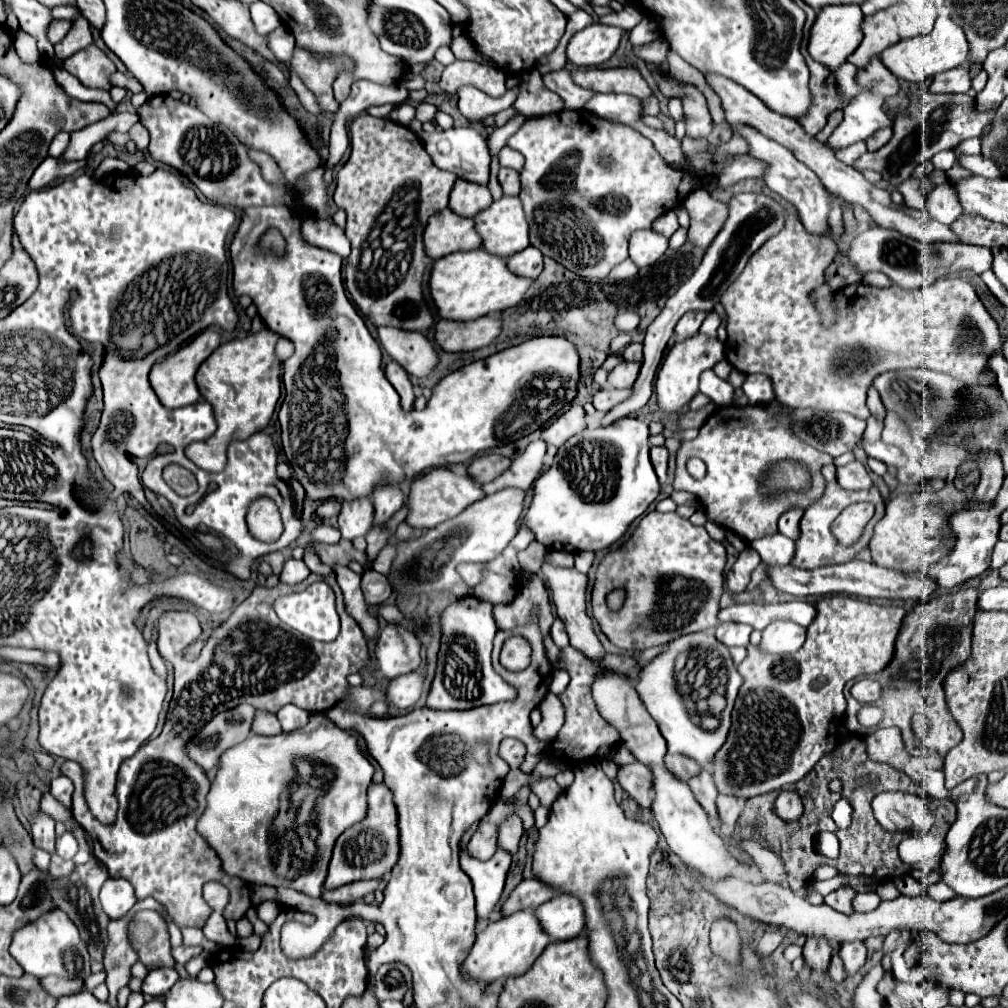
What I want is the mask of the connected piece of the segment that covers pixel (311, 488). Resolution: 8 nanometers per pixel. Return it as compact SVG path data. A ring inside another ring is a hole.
M245 208L241 224L233 234L229 252L233 262L235 296L251 296L265 326L295 344L295 356L283 364L283 384L287 396L279 410L279 422L283 430L283 452L311 500L353 500L359 496L369 496L379 482L397 484L405 476L415 476L425 468L469 462L483 450L515 442L521 436L529 436L531 432L543 428L555 414L565 410L567 392L569 404L577 396L577 346L567 336L535 336L519 346L505 348L485 360L471 362L447 374L433 388L433 396L423 412L403 412L399 394L383 376L379 344L369 334L363 318L357 314L355 306L345 294L341 256L305 244L305 240L301 240L301 220L291 208ZM275 226L287 242L285 254L281 256L259 246L261 236ZM547 382L553 382L553 396L549 396L545 390L549 388Z

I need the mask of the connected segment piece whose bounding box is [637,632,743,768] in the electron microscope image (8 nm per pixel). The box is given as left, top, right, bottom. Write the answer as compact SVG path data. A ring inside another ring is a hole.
M695 632L695 634L685 634L685 636L679 636L677 640L669 642L667 644L667 650L663 650L659 656L655 656L649 664L645 664L639 672L639 682L637 682L637 692L641 696L641 700L645 702L645 708L647 712L651 714L651 718L657 722L663 738L667 740L669 744L669 752L679 752L679 754L685 754L685 756L691 756L693 760L697 760L703 768L707 768L711 764L711 758L713 754L717 752L717 748L723 746L725 738L727 738L727 732L731 727L731 712L735 704L735 698L737 698L737 690L741 686L743 678L741 674L737 672L733 660L731 660L731 654L727 650L727 646L723 646L721 642L717 642L715 634L713 632ZM695 646L705 646L705 648L711 648L711 650L717 650L723 660L725 660L725 668L727 668L727 676L729 680L725 685L725 698L726 707L720 714L719 726L717 730L709 732L709 730L701 730L689 716L687 716L687 708L683 704L683 698L679 696L677 688L675 688L675 658L679 652L683 650L689 650L689 648L695 648Z

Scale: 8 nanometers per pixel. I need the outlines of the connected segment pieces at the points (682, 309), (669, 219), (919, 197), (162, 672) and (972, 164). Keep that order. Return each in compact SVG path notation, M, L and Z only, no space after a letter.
M747 192L747 194L735 194L729 200L729 218L723 226L723 230L717 234L717 238L713 240L713 244L707 248L701 266L695 270L695 274L667 300L665 308L661 310L661 314L653 320L653 324L647 328L647 336L643 342L643 366L639 372L639 378L631 390L631 396L627 400L623 400L621 404L617 404L615 408L611 408L603 420L601 426L609 426L615 420L629 416L633 412L637 412L639 408L643 408L651 394L653 394L653 380L655 380L655 372L661 364L663 358L663 350L673 334L673 328L677 324L677 320L689 312L689 310L703 310L703 312L711 312L715 308L715 304L721 300L721 294L727 290L727 286L741 274L741 270L745 268L749 256L759 250L771 236L775 236L777 232L781 232L781 228L785 226L785 210L783 206L773 200L771 196L765 194L755 194L755 192Z
M667 212L667 214L659 216L659 218L653 222L653 230L655 230L655 232L661 232L665 238L669 238L677 228L679 228L679 222L677 222L677 218L675 218L675 212Z
M908 178L897 186L897 190L903 195L906 206L917 208L917 210L924 210L924 196L920 190L920 185L921 181Z
M154 635L154 640L149 643L148 656L149 656L149 660L151 662L151 665L153 666L153 669L155 670L155 672L159 676L161 676L164 680L166 680L167 668L166 668L166 665L164 664L163 658L161 657L160 653L158 652L156 638L157 638L157 636Z
M963 154L963 156L959 158L959 164L961 164L963 168L971 170L973 174L979 174L979 176L987 176L987 178L999 178L999 176L1001 176L999 168L997 168L991 160L981 158L981 154L979 154L979 156L965 156L965 154Z

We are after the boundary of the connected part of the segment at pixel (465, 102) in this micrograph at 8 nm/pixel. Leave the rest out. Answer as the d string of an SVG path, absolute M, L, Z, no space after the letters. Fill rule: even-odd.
M463 86L461 92L457 94L459 110L469 122L483 122L487 116L493 116L493 114L509 108L513 104L513 100L517 98L517 92L519 92L519 88L511 88L509 92L505 92L505 96L491 98L473 86L469 86L469 88Z

